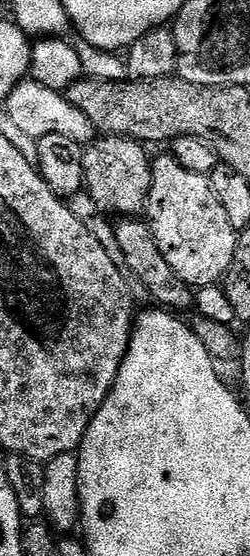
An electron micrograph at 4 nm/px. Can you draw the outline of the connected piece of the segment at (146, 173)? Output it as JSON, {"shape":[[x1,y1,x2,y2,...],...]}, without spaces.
{"shape":[[100,137,90,143,83,151,83,163,85,164,85,193,89,195,94,204,97,204,101,212,106,216,139,216,147,209,147,197,151,187,152,155,147,155,148,147,142,142,135,142,132,138]]}

